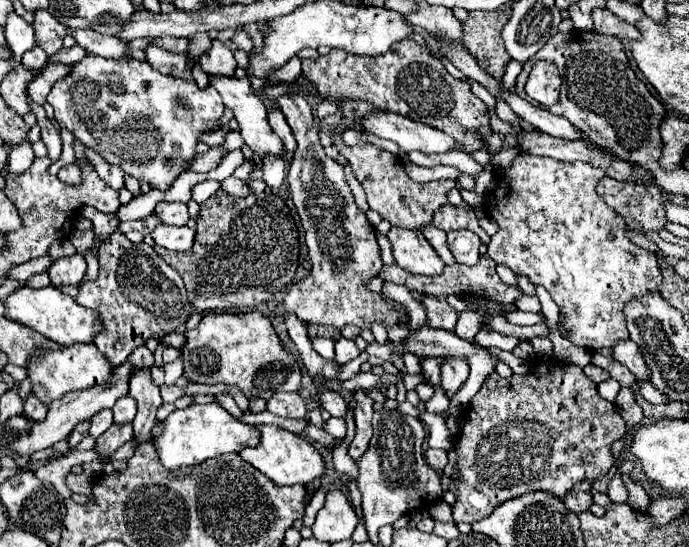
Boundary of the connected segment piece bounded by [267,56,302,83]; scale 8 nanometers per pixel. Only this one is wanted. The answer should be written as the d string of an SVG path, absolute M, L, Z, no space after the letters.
M295 56L281 68L272 71L268 75L267 80L270 83L293 82L297 80L297 78L301 75L301 73L302 73L301 60L297 56Z

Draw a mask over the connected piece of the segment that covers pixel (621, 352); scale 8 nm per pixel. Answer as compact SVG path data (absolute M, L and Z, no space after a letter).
M623 340L619 342L615 348L613 348L613 358L619 360L621 364L625 364L637 382L645 382L649 380L649 372L647 372L647 366L645 366L645 360L639 352L639 346L631 340Z

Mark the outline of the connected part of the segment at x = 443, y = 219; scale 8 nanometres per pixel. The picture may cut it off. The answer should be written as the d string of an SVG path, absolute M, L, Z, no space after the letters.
M445 204L433 214L433 226L445 231L451 232L461 228L469 228L475 232L482 244L487 245L491 237L479 226L475 213L471 208L455 208L453 204Z

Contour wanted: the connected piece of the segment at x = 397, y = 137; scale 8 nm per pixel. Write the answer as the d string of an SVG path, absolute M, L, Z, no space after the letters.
M377 112L367 116L361 126L379 138L393 140L403 152L419 150L423 154L443 154L457 150L455 140L443 130L419 124L415 120L403 118L393 112Z

